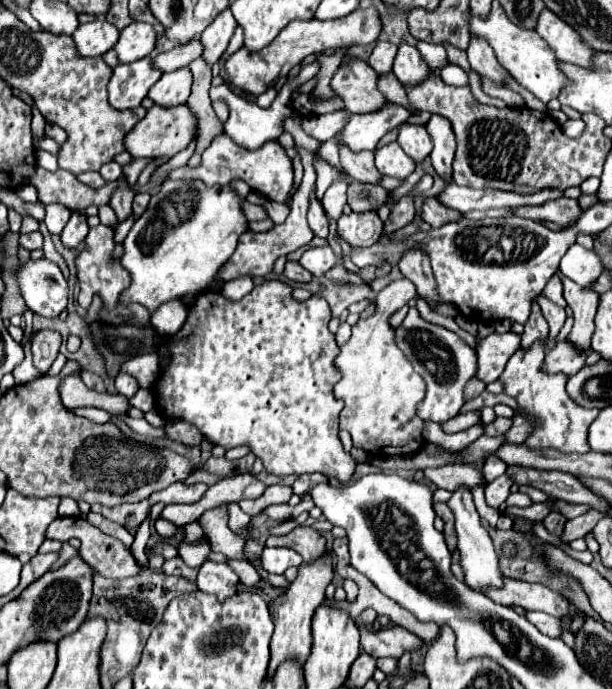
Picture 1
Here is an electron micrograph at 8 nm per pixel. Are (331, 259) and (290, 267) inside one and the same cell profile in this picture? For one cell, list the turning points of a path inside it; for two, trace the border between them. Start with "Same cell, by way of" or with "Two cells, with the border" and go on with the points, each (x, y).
Two cells, with the border (299, 261), (300, 265), (303, 266), (304, 269), (309, 270), (309, 272), (311, 272), (311, 274), (314, 277)

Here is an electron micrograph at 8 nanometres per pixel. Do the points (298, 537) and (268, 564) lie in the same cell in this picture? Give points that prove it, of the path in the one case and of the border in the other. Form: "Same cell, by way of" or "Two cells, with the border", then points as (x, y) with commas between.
Two cells, with the border (266, 547), (290, 548), (291, 550), (297, 552), (297, 554), (300, 554), (303, 557), (304, 561)

